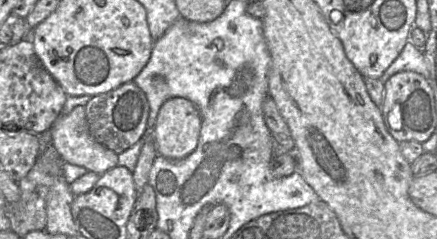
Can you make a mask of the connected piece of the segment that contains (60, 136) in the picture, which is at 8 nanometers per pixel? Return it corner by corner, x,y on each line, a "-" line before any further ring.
78,105
66,114
60,115
50,128
50,144
63,162
82,166
88,171
103,174
117,166
118,154
97,142
89,131
85,107

